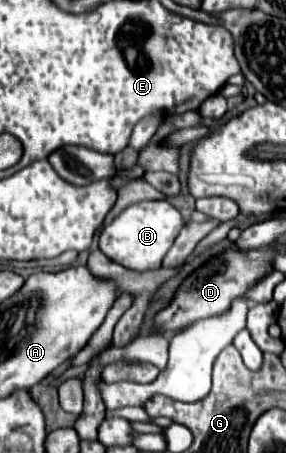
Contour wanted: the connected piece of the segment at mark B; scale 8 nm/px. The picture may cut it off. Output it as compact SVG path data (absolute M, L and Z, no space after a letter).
M142 200L142 204L130 204L126 212L118 214L118 220L112 220L100 232L100 250L114 262L130 270L156 270L162 264L162 258L172 248L176 236L180 234L184 220L180 212L166 200Z

